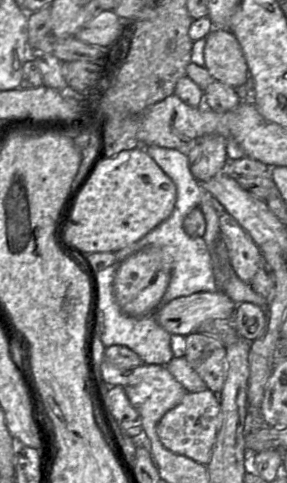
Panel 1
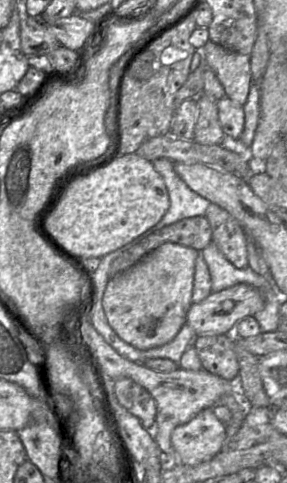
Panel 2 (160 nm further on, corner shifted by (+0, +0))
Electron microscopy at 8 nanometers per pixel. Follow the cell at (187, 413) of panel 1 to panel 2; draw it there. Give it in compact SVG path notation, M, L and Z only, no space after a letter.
M213 408L200 411L189 422L174 428L171 445L179 464L198 465L213 458L227 443L226 425L214 413Z

